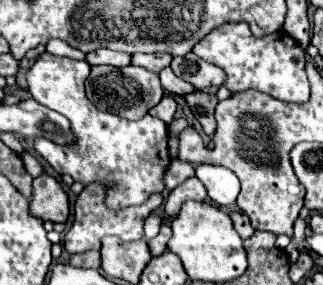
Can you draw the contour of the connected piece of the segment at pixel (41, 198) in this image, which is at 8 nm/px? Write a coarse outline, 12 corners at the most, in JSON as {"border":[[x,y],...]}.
{"border":[[46,173],[34,179],[30,213],[64,223],[68,193]]}

